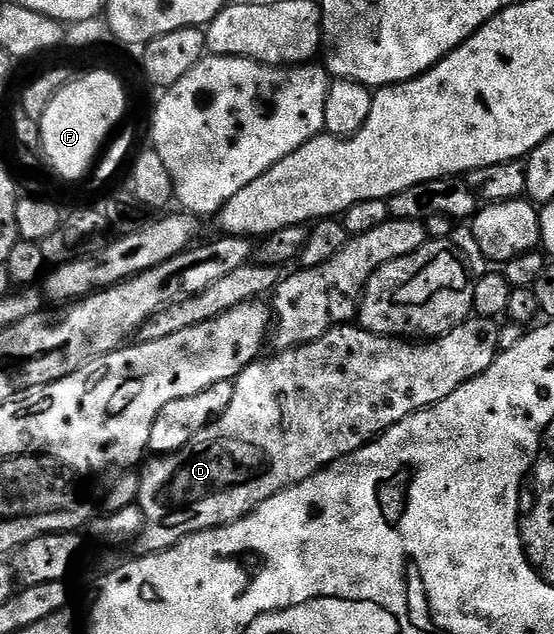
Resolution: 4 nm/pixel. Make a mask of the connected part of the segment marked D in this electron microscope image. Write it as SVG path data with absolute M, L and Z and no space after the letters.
M473 315L465 320L462 325L455 326L444 337L435 337L426 340L424 343L410 344L405 339L382 337L379 333L369 333L356 324L350 323L327 331L322 337L306 345L297 345L293 349L282 349L274 352L272 354L274 357L265 355L251 362L233 381L231 403L228 404L227 411L223 411L223 415L219 415L219 419L215 419L210 425L203 427L203 431L199 431L199 435L195 435L195 439L191 439L191 443L187 443L179 451L157 455L149 459L153 461L146 460L144 462L144 465L146 464L145 470L140 470L139 473L140 483L136 505L141 509L141 514L145 516L145 527L141 530L141 534L137 536L136 552L141 555L162 553L164 549L171 548L172 545L179 543L192 533L217 529L221 525L229 525L233 521L243 519L255 507L259 507L259 503L271 499L271 495L307 479L313 473L318 473L320 469L324 469L326 465L337 461L338 458L346 457L348 453L354 453L359 447L363 447L374 437L378 437L380 433L385 433L395 423L402 421L403 418L410 417L411 414L427 408L428 405L434 405L443 399L447 399L447 395L451 395L456 389L463 387L463 383L483 375L483 371L487 371L487 367L491 367L491 363L497 358L499 352L497 347L498 328L499 325L496 320Z

